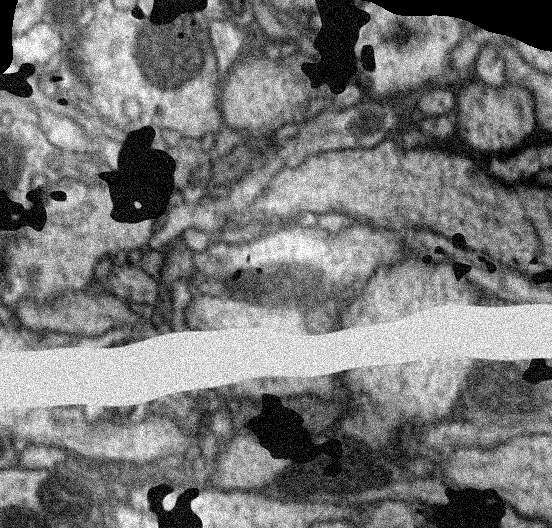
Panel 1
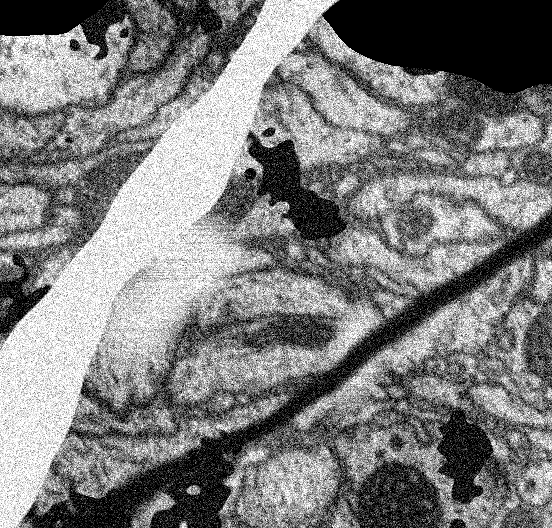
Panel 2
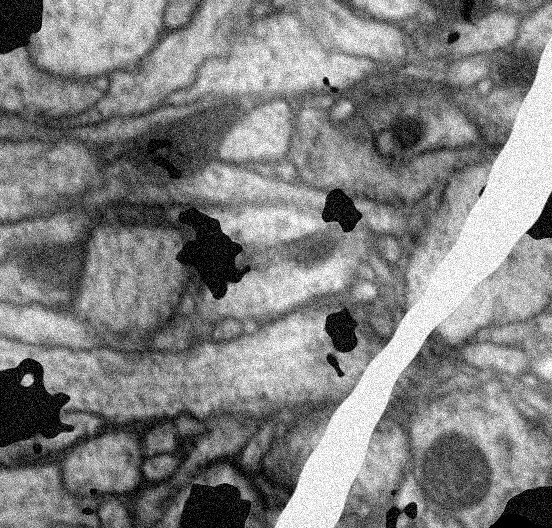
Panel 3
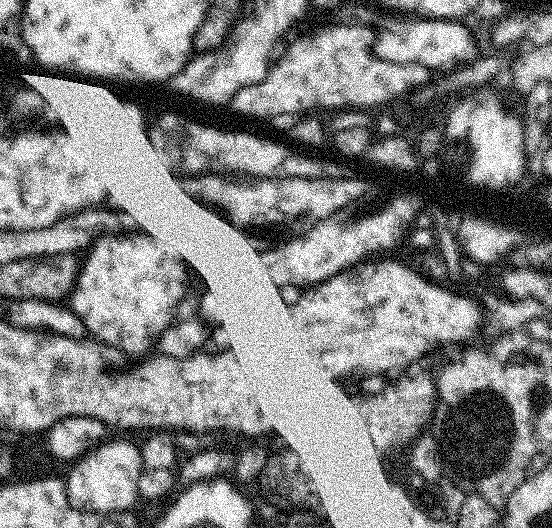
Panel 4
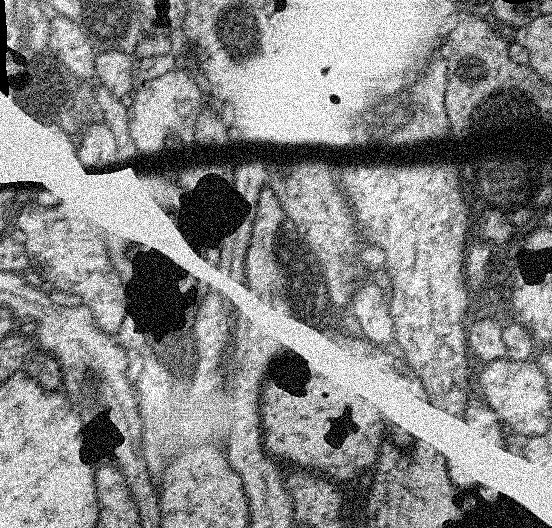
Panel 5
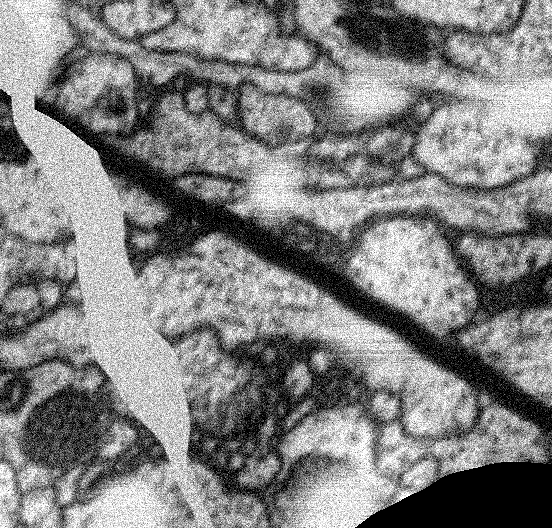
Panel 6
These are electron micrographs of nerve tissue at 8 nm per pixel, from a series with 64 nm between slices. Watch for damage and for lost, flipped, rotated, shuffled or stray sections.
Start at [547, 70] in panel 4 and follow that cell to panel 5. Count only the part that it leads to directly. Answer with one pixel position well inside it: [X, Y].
[114, 68]

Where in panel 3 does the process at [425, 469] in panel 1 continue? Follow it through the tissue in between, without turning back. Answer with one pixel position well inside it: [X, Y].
[110, 152]

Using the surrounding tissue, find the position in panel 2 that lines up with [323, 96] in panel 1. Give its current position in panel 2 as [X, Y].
[244, 497]

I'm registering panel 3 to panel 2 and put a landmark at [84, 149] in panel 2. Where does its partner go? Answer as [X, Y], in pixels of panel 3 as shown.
[126, 113]

